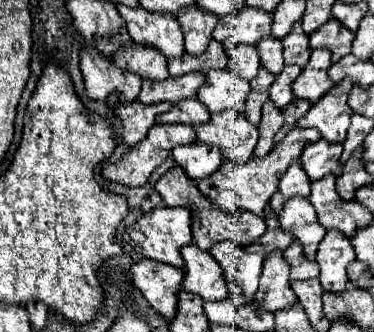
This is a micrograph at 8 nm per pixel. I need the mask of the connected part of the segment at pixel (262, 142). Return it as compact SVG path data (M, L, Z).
M267 101L263 105L263 119L259 123L259 143L257 143L255 153L253 153L255 159L265 157L273 149L273 145L275 145L273 135L281 129L281 125L283 125L281 111L273 105L273 101Z

